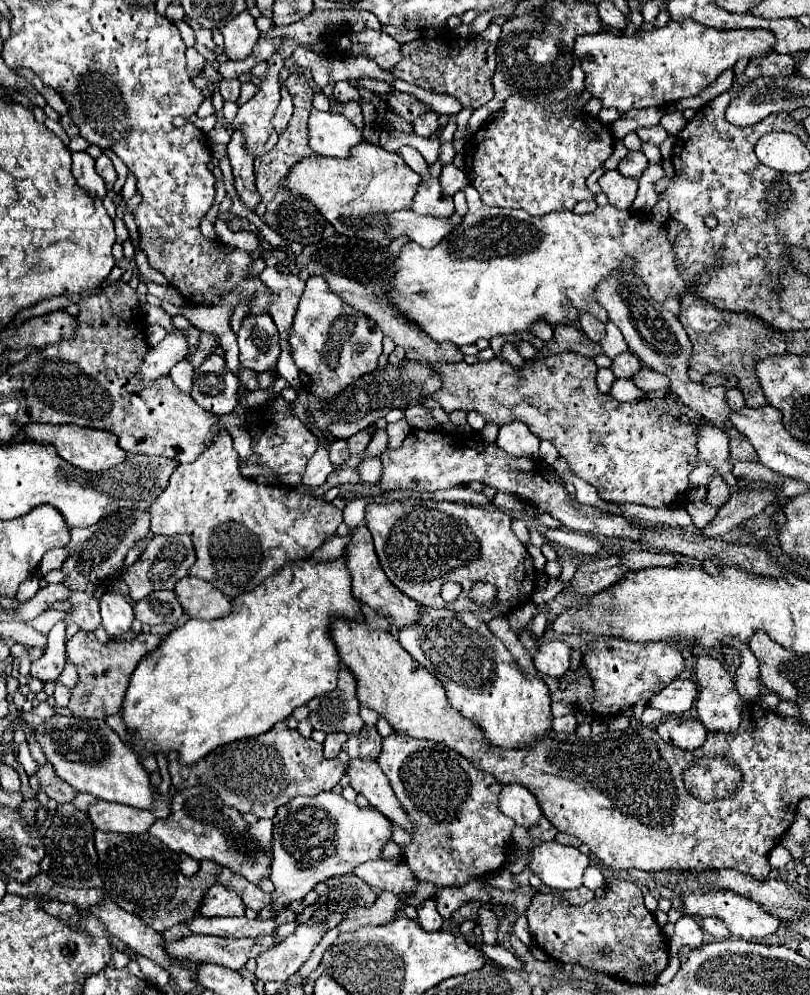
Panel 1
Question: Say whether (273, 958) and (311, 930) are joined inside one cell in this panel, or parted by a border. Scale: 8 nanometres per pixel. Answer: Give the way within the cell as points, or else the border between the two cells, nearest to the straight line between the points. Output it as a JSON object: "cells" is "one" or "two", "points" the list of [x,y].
{"cells":"one","points":[[294,947]]}

